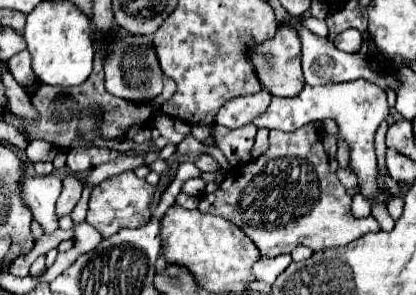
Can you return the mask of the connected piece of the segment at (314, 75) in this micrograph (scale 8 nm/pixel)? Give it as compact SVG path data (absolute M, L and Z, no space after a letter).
M286 22L286 24L294 26L294 28L300 32L300 38L302 38L302 70L304 70L306 84L316 86L316 84L350 82L350 80L356 80L356 78L366 78L366 80L378 84L378 86L384 88L384 90L390 88L390 90L398 92L398 88L400 88L400 80L398 80L394 74L376 74L374 70L370 70L370 66L368 66L368 62L364 60L362 54L346 54L346 52L338 50L330 40L312 34L310 30L302 28L300 24L296 24L296 22Z

